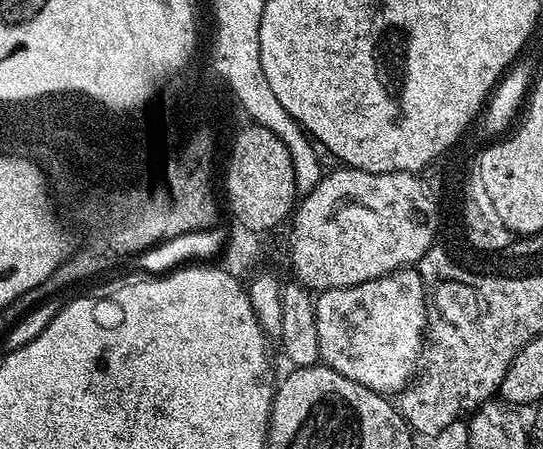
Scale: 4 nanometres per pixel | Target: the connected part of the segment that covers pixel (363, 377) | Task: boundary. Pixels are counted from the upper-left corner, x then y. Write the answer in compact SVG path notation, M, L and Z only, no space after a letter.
M402 269L394 275L370 279L356 287L338 287L322 292L315 299L315 316L317 338L321 341L320 360L337 373L349 377L349 381L357 381L357 385L365 385L379 395L395 397L416 378L421 367L421 348L425 343L427 325L424 287L418 270Z

